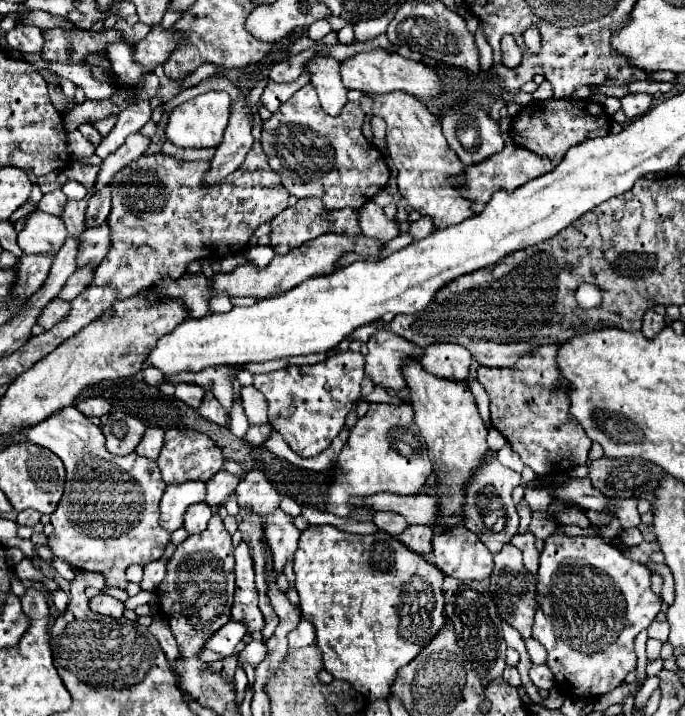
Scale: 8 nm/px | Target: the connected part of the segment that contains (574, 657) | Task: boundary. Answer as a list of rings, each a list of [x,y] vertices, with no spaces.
[[[559,530],[547,538],[541,552],[537,574],[537,604],[547,618],[535,618],[533,638],[547,650],[545,666],[553,672],[557,688],[575,698],[595,698],[623,684],[625,676],[635,670],[637,656],[633,642],[659,614],[661,602],[651,592],[651,572],[639,562],[631,562],[621,550],[603,538],[567,538]]]

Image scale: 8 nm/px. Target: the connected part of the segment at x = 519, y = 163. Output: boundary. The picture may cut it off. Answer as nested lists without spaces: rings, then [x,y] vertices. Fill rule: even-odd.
[[[511,140],[505,142],[505,148],[499,154],[493,154],[489,160],[485,160],[485,164],[477,164],[475,168],[467,168],[467,186],[459,188],[459,192],[475,202],[483,202],[487,204],[489,198],[497,192],[497,190],[505,190],[505,192],[513,192],[519,186],[527,184],[533,178],[539,178],[547,172],[553,170],[553,164],[547,158],[537,156],[535,152],[529,152],[525,148],[517,148]]]

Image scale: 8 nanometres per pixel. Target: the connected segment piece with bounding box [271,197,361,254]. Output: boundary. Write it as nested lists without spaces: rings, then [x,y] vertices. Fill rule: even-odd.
[[[319,198],[300,199],[295,206],[288,207],[279,216],[273,218],[271,222],[273,232],[271,232],[271,246],[277,254],[287,254],[289,250],[303,246],[305,242],[325,234],[325,232],[333,232],[333,234],[345,234],[345,236],[357,236],[361,234],[359,228],[359,210],[355,208],[343,208],[337,212],[329,212],[325,210],[325,206],[321,204]]]

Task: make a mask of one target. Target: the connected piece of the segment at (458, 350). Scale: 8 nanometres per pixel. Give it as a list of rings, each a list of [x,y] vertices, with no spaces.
[[[433,344],[433,348],[427,348],[421,358],[423,370],[437,378],[455,382],[463,382],[469,376],[471,362],[471,354],[459,344]]]

